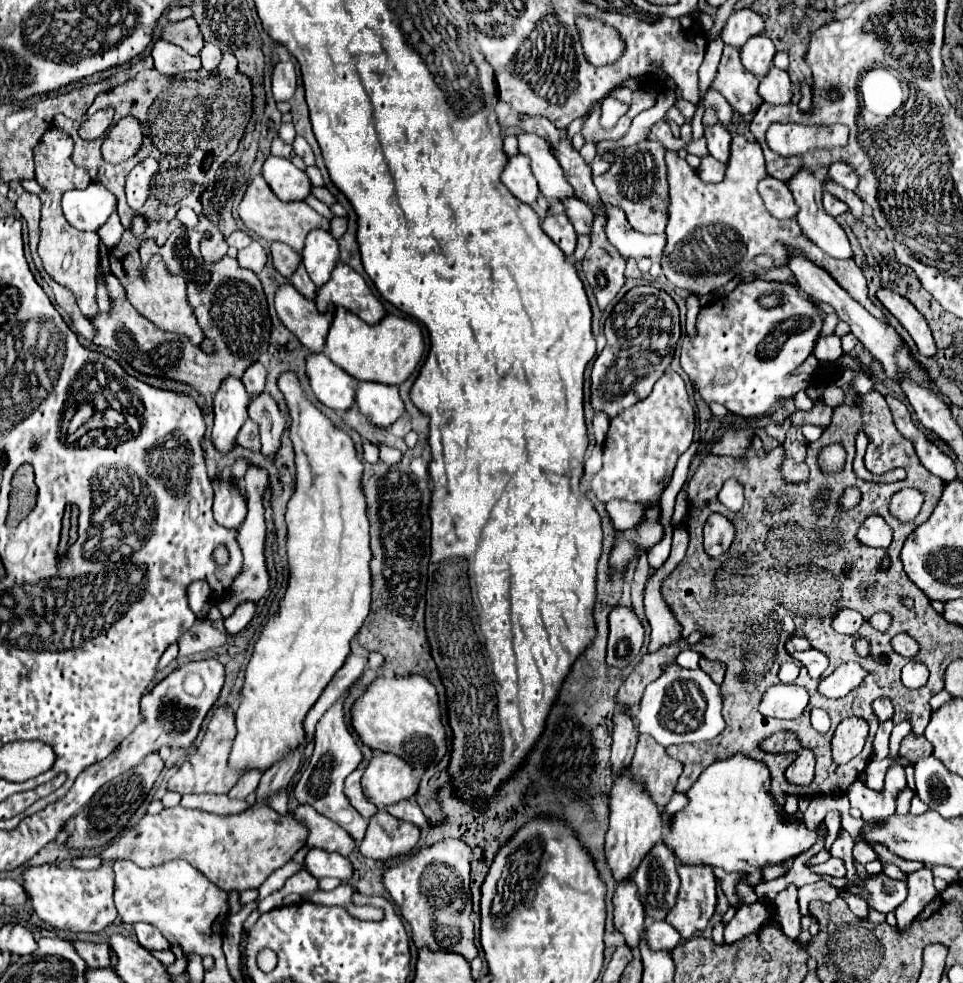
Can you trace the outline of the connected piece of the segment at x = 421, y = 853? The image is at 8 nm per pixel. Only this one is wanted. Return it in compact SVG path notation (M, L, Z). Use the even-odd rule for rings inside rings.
M443 840L435 846L415 850L407 858L393 862L383 872L383 888L399 908L401 916L411 926L411 938L417 948L429 946L431 950L457 952L465 960L477 956L473 942L473 902L471 902L471 878L469 878L471 850L461 840ZM447 926L447 928L437 928Z

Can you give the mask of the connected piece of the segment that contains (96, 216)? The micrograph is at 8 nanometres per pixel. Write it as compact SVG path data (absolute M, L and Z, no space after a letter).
M93 182L85 190L67 190L63 194L63 214L77 230L95 232L101 224L105 224L105 220L109 218L113 208L115 208L115 196L99 182Z

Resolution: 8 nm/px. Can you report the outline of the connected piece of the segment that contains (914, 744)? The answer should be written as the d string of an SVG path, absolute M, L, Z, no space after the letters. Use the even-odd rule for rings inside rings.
M907 734L903 740L901 740L901 748L899 748L899 754L903 758L909 760L909 764L917 764L917 760L921 758L927 758L929 754L933 752L933 746L929 740L925 740L923 736L913 736L913 734Z

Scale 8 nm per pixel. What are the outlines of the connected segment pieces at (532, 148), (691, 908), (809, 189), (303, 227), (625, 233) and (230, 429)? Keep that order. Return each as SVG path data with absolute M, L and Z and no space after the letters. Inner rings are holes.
M523 132L517 136L517 142L519 142L519 152L529 156L531 160L531 170L539 182L539 190L543 196L551 200L573 196L573 188L565 180L559 162L551 154L551 148L543 138L539 138L537 134Z
M679 866L677 872L681 888L677 904L671 908L665 922L679 930L683 940L689 940L709 924L715 912L717 878L707 866Z
M799 170L791 182L787 184L793 198L795 198L795 204L799 206L799 212L797 212L797 222L801 226L801 232L813 242L817 244L825 254L829 254L831 258L837 258L837 260L851 260L853 258L853 250L851 250L851 244L849 244L849 238L845 234L845 230L835 222L835 218L829 218L823 210L823 202L821 202L821 196L823 196L823 184L821 184L821 176L815 174L815 172L809 172L809 170Z
M259 174L253 178L253 182L247 186L245 196L237 208L241 222L255 234L259 234L261 238L265 238L267 242L283 242L287 246L291 246L293 250L301 252L303 250L303 242L309 230L313 228L327 228L329 230L329 220L319 216L313 208L309 208L305 202L281 202L273 190L267 186L265 178Z
M607 206L607 238L621 252L623 258L653 258L659 260L665 250L665 234L641 234L633 230L623 210Z
M227 376L213 396L213 444L217 450L229 452L235 446L235 436L247 420L247 404L249 394L243 382L235 376Z

